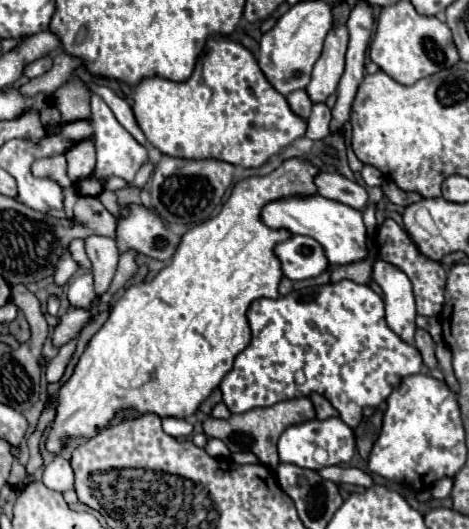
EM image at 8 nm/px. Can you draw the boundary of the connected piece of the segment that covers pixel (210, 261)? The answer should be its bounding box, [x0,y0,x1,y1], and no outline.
[45,159,319,455]

